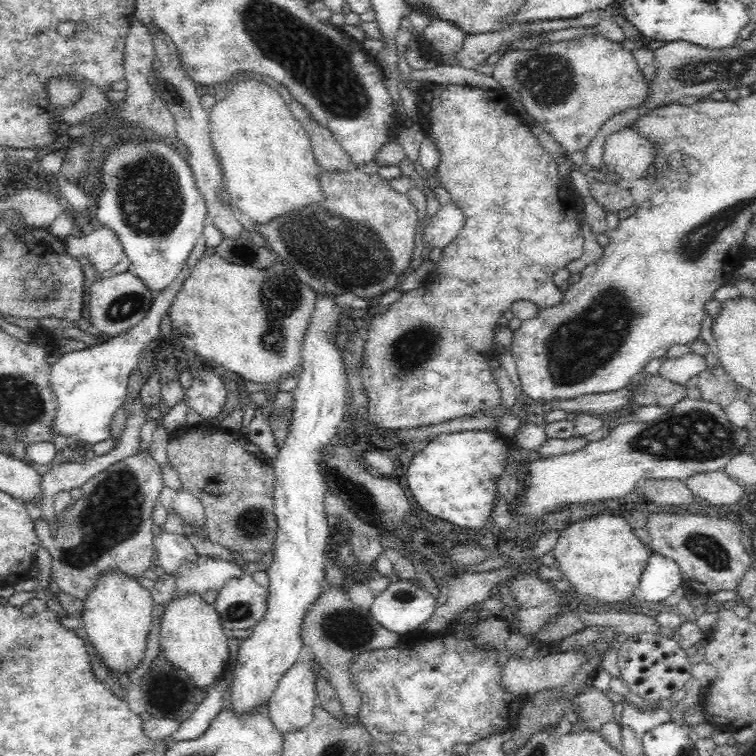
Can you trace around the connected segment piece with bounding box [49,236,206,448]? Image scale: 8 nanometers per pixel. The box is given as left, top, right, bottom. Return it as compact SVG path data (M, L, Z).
M202 236L197 240L180 274L172 284L154 296L146 316L134 327L118 336L109 337L107 341L89 341L85 350L68 352L51 366L49 382L57 399L57 414L54 422L60 440L73 436L81 446L92 448L98 442L112 437L112 420L118 408L127 400L129 379L138 370L143 351L160 338L162 319L164 316L169 316L169 308L177 292L180 292L184 281L191 276L204 252L206 246Z

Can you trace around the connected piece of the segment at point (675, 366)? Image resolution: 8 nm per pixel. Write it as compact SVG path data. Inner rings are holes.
M686 353L680 358L667 359L662 364L658 376L673 384L689 386L700 372L706 370L704 358L696 353Z

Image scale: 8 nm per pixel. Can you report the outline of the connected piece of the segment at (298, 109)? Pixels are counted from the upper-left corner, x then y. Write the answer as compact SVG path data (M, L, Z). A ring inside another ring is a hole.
M293 100L289 109L308 133L314 150L314 157L323 170L348 172L357 168L351 162L350 156L336 142L333 134L316 122L306 107L302 107L298 101Z

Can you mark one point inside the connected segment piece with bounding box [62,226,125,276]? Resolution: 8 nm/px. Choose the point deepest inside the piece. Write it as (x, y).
(101, 246)

